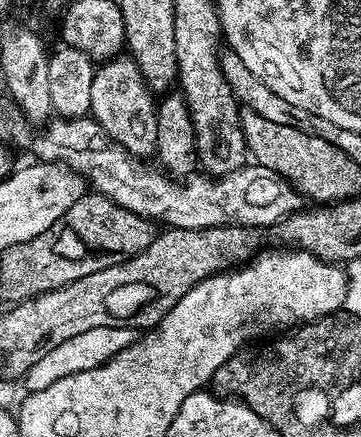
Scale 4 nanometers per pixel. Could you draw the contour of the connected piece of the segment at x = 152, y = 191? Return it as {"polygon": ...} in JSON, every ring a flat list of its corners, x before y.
{"polygon":[[57,118,48,125,45,131,47,132,41,142,41,152,45,156,42,157,60,158,70,168,79,172,96,191,108,200,113,200,119,206,140,216,148,216,155,222,162,220,162,225,170,228,227,228,232,226,258,230,269,227,272,229,288,218,292,212,302,211,303,208,301,193,288,180,284,180,275,170,267,170,267,166,256,162,246,163,245,167,235,170,229,176,194,174,177,179,166,174,160,167,148,168,144,159,134,156,121,144,116,144,92,118,79,120]]}

